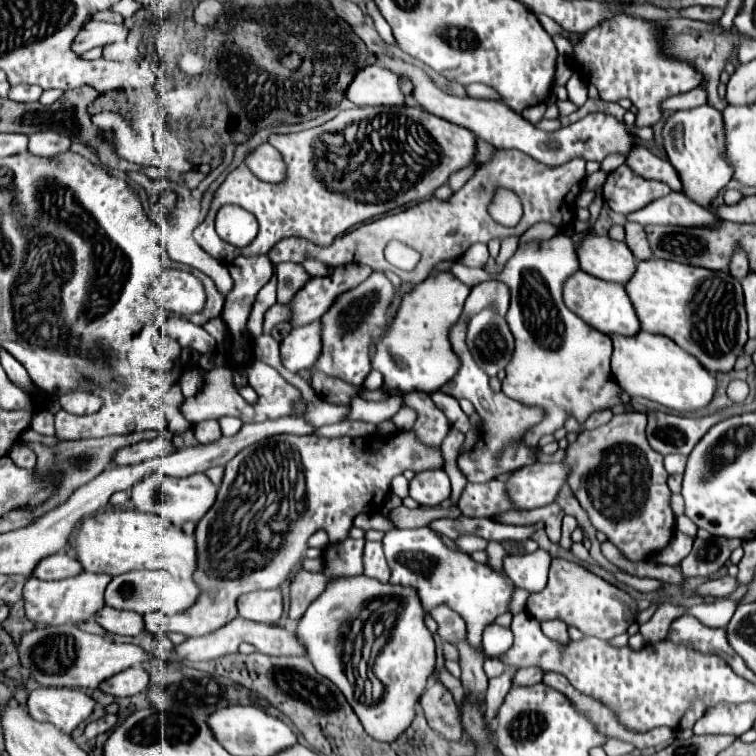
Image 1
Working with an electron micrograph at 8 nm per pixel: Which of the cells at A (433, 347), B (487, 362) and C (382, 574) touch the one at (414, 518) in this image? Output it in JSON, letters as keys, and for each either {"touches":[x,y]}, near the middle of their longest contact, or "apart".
{"A":"apart","B":"apart","C":"apart"}

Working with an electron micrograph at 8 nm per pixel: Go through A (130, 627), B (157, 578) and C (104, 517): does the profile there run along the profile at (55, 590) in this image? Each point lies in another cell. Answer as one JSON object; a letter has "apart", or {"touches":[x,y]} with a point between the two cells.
{"A":{"touches":[98,612]},"B":{"touches":[104,591]},"C":{"touches":[98,573]}}

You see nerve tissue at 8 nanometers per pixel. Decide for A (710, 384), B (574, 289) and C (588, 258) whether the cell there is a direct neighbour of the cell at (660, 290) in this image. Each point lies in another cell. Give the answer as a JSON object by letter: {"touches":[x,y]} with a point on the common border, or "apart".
{"A":{"touches":[680,348]},"B":{"touches":[633,307]},"C":{"touches":[633,274]}}

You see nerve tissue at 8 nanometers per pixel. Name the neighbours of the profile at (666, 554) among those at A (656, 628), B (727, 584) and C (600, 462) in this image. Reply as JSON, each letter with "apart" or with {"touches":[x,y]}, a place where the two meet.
{"A":"apart","B":"apart","C":{"touches":[663,546]}}

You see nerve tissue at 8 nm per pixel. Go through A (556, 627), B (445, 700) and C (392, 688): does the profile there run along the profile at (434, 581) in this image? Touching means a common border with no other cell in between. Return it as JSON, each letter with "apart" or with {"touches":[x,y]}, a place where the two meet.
{"A":"apart","B":"apart","C":{"touches":[413,589]}}

